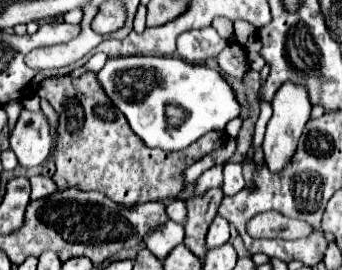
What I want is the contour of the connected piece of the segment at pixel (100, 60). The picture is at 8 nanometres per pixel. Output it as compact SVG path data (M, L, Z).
M96 53L90 60L89 62L80 67L75 69L73 72L69 74L70 77L79 77L82 75L85 71L94 71L98 72L106 63L107 61L107 55L104 53Z

